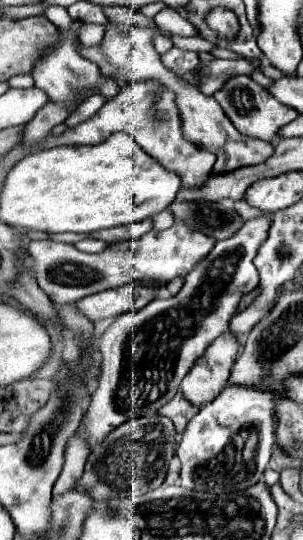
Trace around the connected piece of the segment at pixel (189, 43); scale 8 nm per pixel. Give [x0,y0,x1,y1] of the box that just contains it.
[172,36,218,52]

